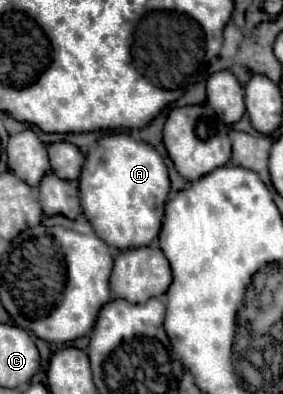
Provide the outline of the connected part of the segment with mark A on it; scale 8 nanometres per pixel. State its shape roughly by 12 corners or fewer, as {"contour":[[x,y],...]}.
{"contour":[[104,136],[80,174],[84,216],[118,250],[150,246],[168,172],[154,146]]}

